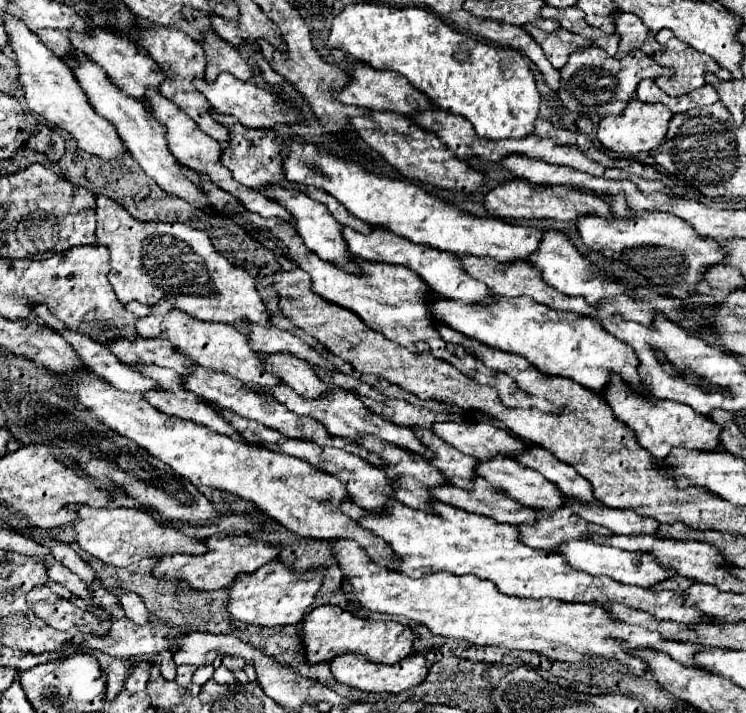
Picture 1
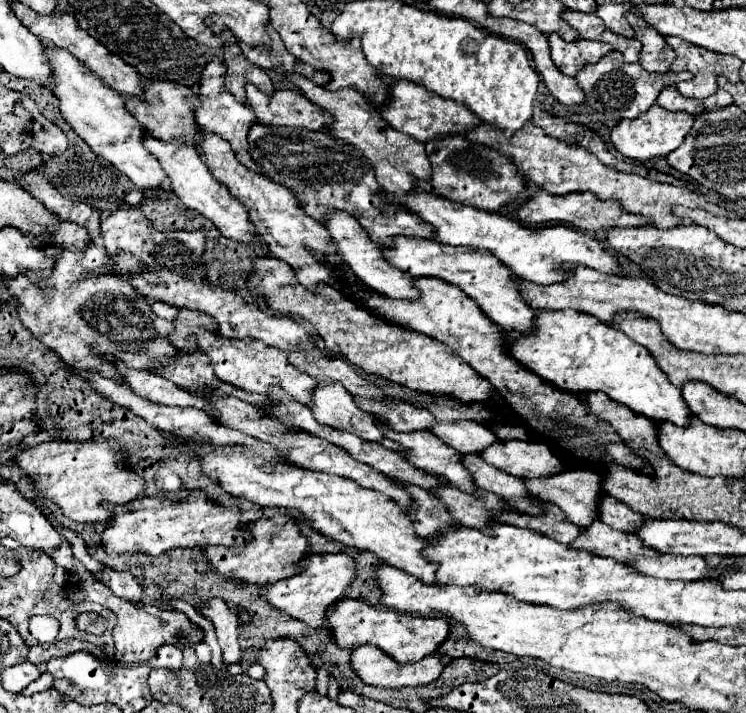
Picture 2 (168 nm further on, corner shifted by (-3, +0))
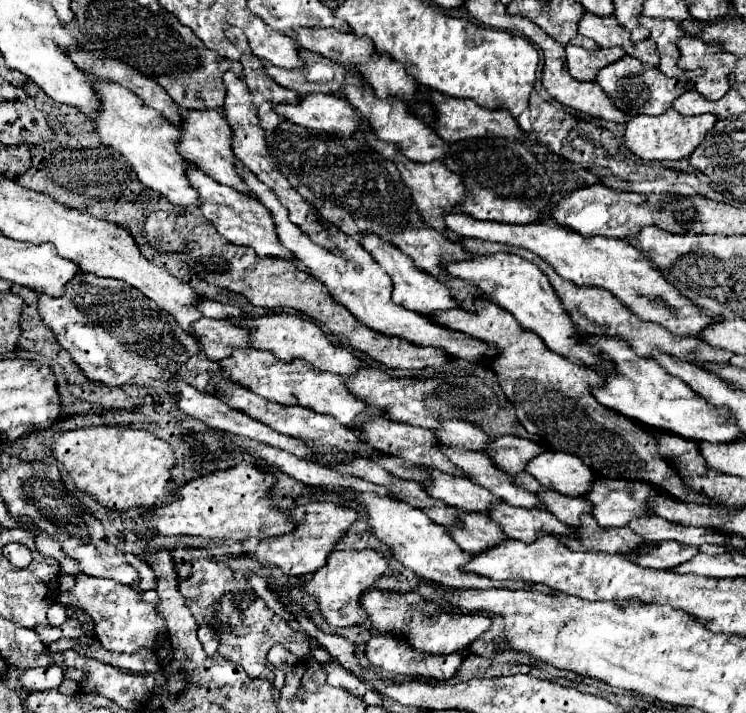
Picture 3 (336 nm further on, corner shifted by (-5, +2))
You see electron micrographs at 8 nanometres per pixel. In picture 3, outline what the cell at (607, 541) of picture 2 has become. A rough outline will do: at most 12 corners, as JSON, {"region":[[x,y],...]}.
{"region":[[678,541],[646,543],[622,553],[638,565],[670,569],[698,553]]}

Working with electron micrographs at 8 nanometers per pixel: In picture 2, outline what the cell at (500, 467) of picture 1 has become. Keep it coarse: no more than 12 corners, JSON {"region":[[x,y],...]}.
{"region":[[570,469],[524,479],[532,495],[572,523],[598,519],[602,475]]}

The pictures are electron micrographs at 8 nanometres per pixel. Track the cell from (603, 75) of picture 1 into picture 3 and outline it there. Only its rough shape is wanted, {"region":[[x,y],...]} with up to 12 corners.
{"region":[[624,55],[596,83],[626,115],[660,115],[690,89]]}

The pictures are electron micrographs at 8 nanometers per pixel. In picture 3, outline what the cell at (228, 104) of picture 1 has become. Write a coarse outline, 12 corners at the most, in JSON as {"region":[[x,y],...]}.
{"region":[[310,93],[272,109],[286,121],[350,137],[358,111],[338,95]]}

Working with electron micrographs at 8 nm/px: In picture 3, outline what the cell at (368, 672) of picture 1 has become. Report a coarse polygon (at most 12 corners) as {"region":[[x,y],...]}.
{"region":[[374,635],[366,659],[394,675],[446,681],[462,653],[422,657],[398,637]]}

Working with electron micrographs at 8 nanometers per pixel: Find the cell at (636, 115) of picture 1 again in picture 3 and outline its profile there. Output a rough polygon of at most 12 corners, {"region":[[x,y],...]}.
{"region":[[676,109],[626,123],[644,161],[686,159],[718,117]]}

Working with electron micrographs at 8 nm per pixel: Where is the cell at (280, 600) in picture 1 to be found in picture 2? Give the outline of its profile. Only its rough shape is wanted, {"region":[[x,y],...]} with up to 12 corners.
{"region":[[310,555],[266,587],[284,615],[322,629],[358,569],[350,555]]}

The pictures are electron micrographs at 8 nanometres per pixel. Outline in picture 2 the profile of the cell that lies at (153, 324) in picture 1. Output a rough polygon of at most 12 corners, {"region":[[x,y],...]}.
{"region":[[182,309],[168,339],[180,351],[198,351],[200,329],[218,333],[204,313]]}

